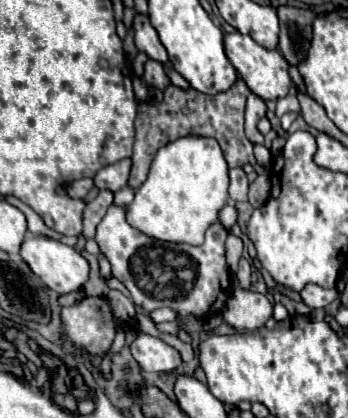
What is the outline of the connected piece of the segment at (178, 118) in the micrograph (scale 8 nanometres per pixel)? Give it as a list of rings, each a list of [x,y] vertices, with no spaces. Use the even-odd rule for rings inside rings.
[[[238,80],[228,92],[208,96],[196,90],[180,90],[176,86],[166,88],[164,100],[160,104],[140,104],[138,106],[138,118],[136,118],[136,142],[134,142],[134,154],[132,154],[132,172],[128,186],[138,188],[146,176],[148,168],[152,164],[154,154],[158,152],[160,146],[188,134],[198,134],[198,136],[212,136],[218,140],[224,158],[228,162],[228,168],[240,168],[246,162],[256,164],[254,154],[252,154],[252,142],[244,134],[244,106],[250,90],[248,86]]]

